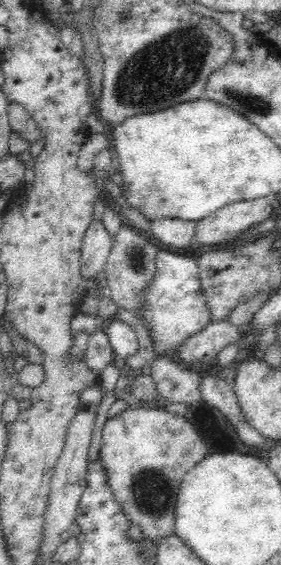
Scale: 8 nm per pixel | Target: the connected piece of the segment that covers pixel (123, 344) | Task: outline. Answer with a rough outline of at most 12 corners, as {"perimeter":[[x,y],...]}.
{"perimeter":[[112,318],[103,329],[117,362],[135,354],[135,331]]}

